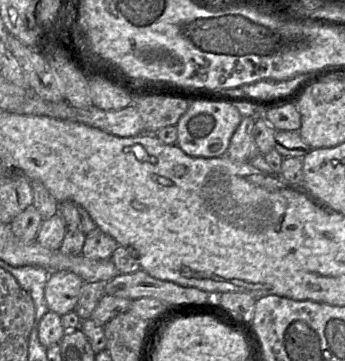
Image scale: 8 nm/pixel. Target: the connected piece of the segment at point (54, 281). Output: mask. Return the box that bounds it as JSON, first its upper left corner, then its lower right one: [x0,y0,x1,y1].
[45,271,85,316]

